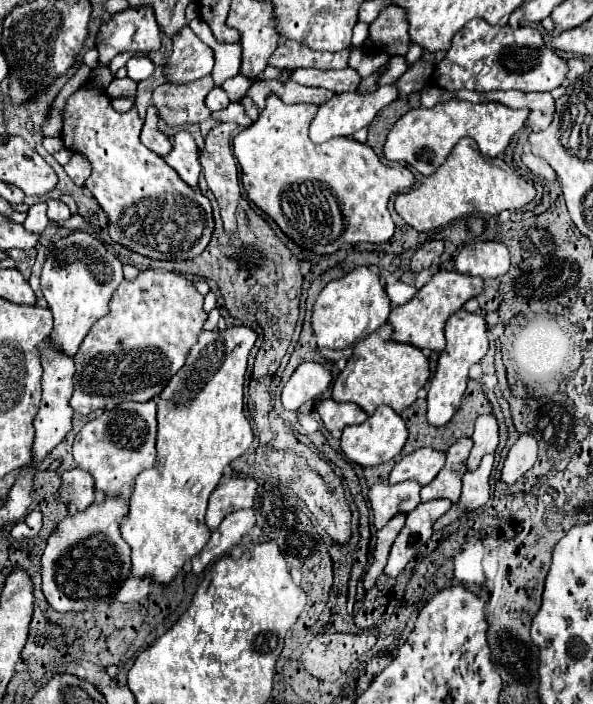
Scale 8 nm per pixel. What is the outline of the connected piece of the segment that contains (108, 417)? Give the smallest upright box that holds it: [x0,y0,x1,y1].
[73,400,157,496]

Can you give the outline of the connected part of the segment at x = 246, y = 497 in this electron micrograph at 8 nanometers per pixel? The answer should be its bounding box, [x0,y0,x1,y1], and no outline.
[205,478,257,530]

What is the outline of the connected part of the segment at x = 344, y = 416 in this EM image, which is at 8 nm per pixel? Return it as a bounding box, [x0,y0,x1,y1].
[319,400,367,434]

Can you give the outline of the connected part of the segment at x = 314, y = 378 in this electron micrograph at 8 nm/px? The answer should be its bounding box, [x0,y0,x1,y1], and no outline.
[281,362,331,412]

